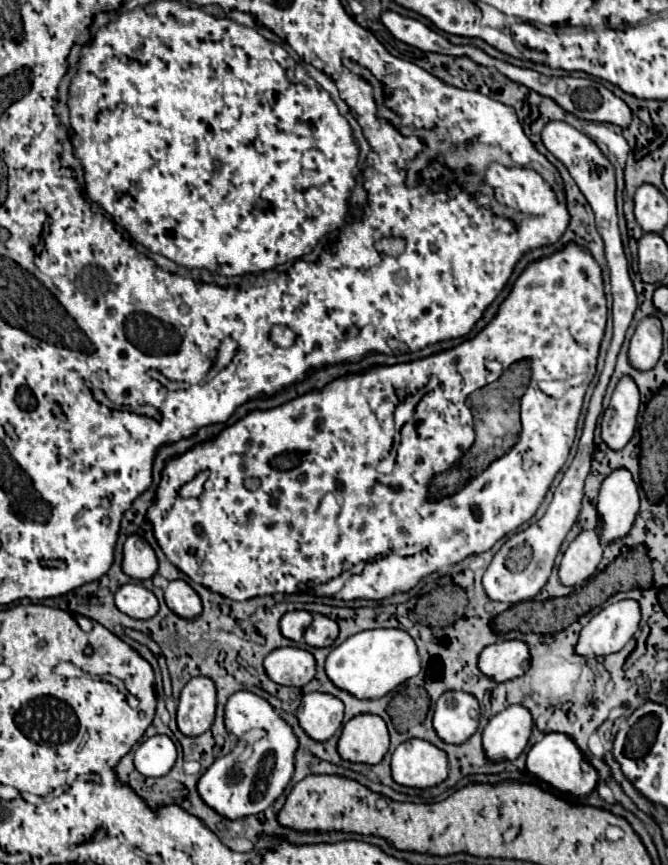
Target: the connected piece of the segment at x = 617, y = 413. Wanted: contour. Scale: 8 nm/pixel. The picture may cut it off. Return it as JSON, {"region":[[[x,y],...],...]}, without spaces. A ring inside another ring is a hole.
{"region":[[[623,377],[601,421],[601,437],[611,449],[623,449],[635,433],[639,413],[639,389],[631,377]]]}

